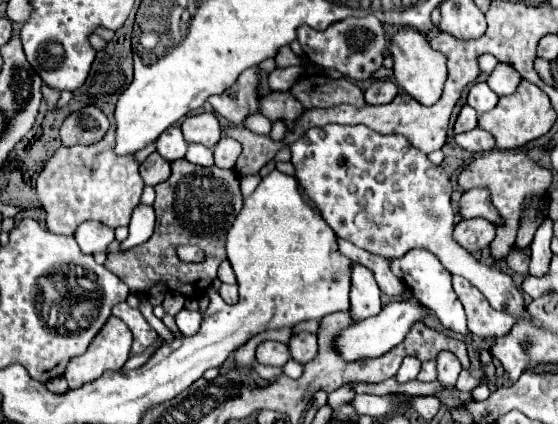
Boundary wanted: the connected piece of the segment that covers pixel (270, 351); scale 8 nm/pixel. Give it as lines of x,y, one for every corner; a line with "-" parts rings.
262,342
256,350
256,360
266,366
284,366
290,358
288,344
282,342

